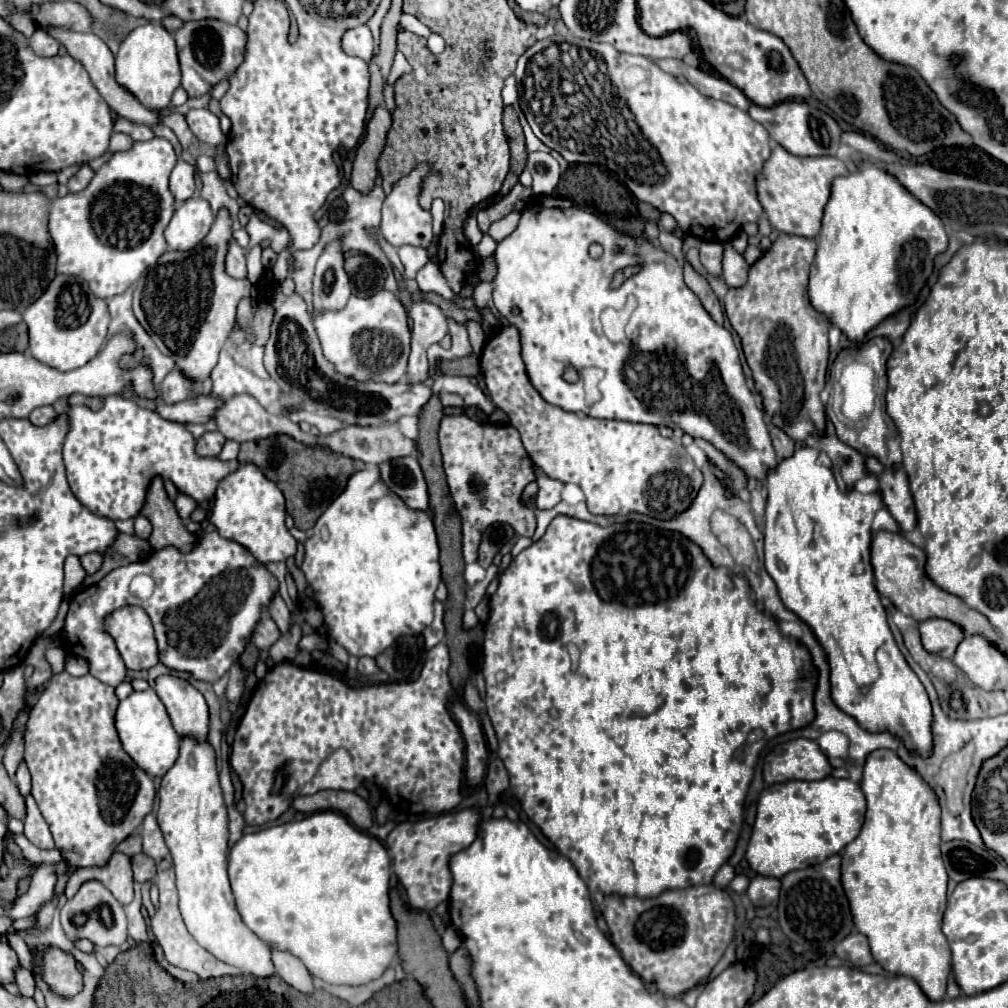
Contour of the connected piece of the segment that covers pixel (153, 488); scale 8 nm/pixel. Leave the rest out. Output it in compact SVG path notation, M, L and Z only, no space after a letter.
M155 476L147 488L141 516L145 516L153 524L153 532L149 536L149 544L153 550L175 546L181 552L189 552L197 544L197 538L183 526L183 520L179 518L175 504L165 492L163 480L159 476Z

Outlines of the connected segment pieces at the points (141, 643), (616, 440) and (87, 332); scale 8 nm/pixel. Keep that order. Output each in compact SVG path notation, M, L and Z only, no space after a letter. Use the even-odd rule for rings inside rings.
M125 606L111 612L103 622L127 670L149 670L157 660L157 644L149 616L139 606Z
M505 326L497 336L493 336L485 344L481 354L481 372L491 400L495 402L497 408L501 408L509 416L511 426L519 430L521 442L529 458L549 478L579 484L587 496L587 506L591 514L625 516L629 512L639 512L651 518L671 520L679 512L685 512L691 506L691 500L695 500L703 484L701 470L693 464L693 458L685 452L685 448L677 444L673 438L663 438L657 426L633 424L621 420L599 420L583 412L565 412L563 408L545 402L527 376L525 362L521 356L519 330L515 326Z
M61 274L55 276L47 292L23 312L23 320L29 326L27 352L35 356L35 360L55 370L69 372L93 360L97 352L103 348L109 326L109 312L107 302L95 298L81 278Z

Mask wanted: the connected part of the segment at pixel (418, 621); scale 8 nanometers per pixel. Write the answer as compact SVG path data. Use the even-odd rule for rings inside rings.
M377 468L353 474L345 492L335 498L317 520L311 536L305 540L301 570L321 606L325 624L331 628L329 636L351 656L377 658L399 636L419 634L433 620L435 590L441 582L439 546L433 520L423 510L407 508L399 496L385 488Z

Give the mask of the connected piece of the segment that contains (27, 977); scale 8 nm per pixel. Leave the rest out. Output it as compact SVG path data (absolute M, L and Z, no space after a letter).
M19 967L16 972L15 982L21 995L33 997L35 993L35 979L32 973L23 967Z

